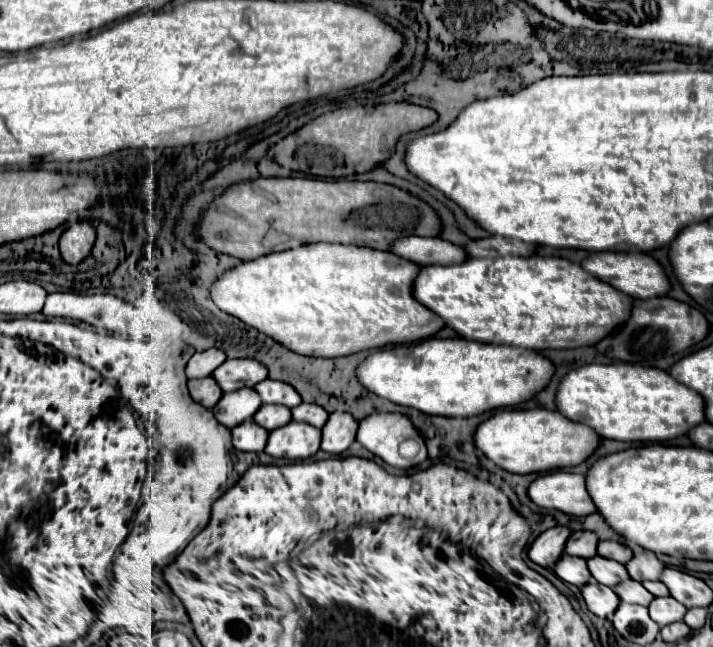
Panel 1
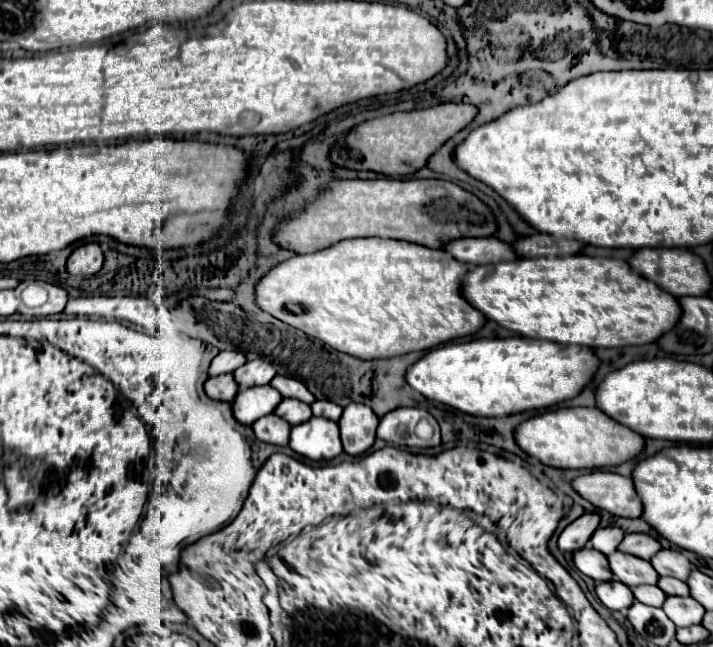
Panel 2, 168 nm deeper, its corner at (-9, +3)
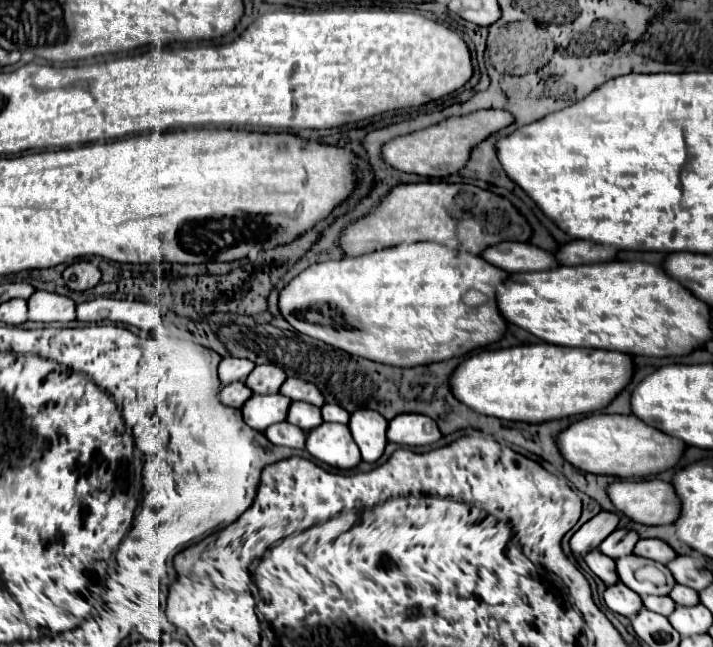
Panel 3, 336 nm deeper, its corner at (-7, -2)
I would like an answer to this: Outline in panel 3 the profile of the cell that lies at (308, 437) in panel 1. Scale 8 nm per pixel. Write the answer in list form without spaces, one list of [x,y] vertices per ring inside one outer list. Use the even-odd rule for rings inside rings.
[[[321,423],[309,431],[307,451],[315,459],[339,469],[351,469],[361,463],[359,447],[349,427],[341,423]]]

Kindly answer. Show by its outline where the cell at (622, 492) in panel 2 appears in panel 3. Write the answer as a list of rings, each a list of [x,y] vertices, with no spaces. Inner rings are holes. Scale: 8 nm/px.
[[[649,479],[649,481],[617,481],[609,485],[609,497],[617,511],[627,515],[629,519],[643,525],[673,525],[673,519],[681,515],[681,503],[675,495],[671,483]]]

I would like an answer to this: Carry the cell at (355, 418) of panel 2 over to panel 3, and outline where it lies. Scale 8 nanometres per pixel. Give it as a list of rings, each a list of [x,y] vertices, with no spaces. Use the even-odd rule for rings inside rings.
[[[359,409],[351,415],[349,421],[349,429],[353,433],[355,443],[361,449],[363,461],[373,463],[377,461],[387,445],[387,419],[383,415],[379,415],[377,411],[369,411],[369,409]]]

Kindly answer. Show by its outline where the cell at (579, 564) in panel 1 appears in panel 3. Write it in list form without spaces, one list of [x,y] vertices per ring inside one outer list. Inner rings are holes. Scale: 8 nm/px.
[[[599,549],[587,553],[587,555],[585,555],[585,561],[587,561],[589,569],[591,569],[597,577],[601,577],[601,579],[605,581],[607,587],[609,587],[609,585],[615,585],[615,583],[619,581],[619,575],[617,575],[617,571],[615,571],[615,559],[603,555]]]

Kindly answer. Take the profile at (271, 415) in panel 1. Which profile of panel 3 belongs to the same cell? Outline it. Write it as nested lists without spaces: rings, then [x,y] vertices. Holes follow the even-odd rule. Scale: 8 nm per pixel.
[[[295,401],[295,403],[291,403],[287,421],[291,425],[301,427],[303,431],[311,431],[311,429],[315,429],[315,427],[319,427],[323,423],[323,417],[319,415],[319,407],[311,405],[311,403]]]

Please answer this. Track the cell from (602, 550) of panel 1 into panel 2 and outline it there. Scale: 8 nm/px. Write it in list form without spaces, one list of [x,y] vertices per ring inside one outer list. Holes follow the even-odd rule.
[[[627,534],[621,540],[617,550],[625,552],[625,554],[631,554],[631,556],[637,556],[637,558],[643,558],[643,560],[649,560],[661,550],[661,546],[649,534]]]

